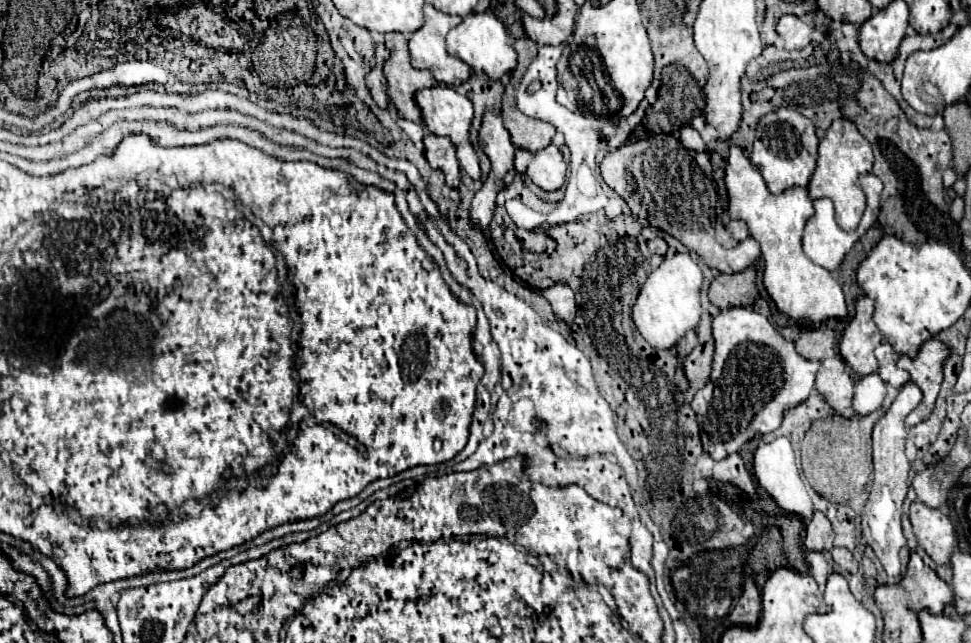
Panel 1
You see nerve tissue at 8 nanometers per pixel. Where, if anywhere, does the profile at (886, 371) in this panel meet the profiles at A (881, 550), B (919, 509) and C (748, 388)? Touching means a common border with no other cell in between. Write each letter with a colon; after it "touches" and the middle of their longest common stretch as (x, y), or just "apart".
A: touches (903, 384)
B: apart
C: apart

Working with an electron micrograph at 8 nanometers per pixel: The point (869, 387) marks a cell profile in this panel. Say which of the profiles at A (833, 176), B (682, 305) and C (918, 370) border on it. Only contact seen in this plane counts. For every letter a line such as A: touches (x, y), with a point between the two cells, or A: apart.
A: apart
B: apart
C: apart

